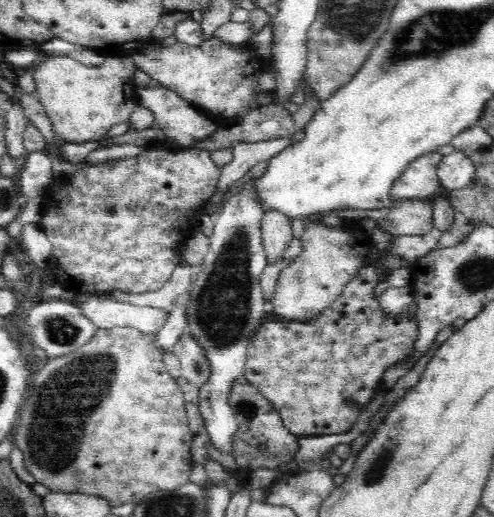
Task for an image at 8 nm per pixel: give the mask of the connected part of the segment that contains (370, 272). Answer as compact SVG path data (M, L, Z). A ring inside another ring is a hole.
M366 265L359 268L355 278L344 285L336 301L314 319L265 322L250 337L243 376L274 404L282 423L292 435L329 436L348 431L374 393L388 390L381 387L386 369L412 353L418 337L418 322L409 318L407 313L386 317L379 300L373 295L377 284L374 266Z

